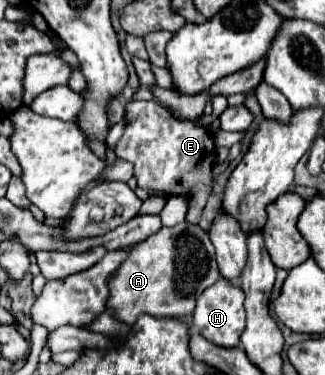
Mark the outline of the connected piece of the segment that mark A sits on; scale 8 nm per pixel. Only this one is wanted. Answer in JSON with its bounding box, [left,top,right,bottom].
[106,222,220,324]

